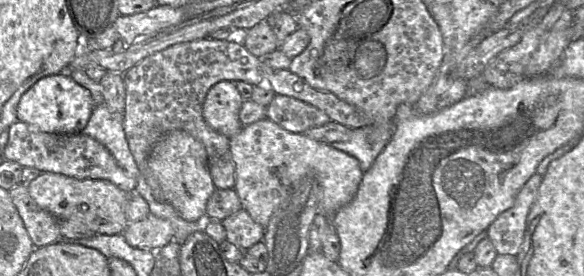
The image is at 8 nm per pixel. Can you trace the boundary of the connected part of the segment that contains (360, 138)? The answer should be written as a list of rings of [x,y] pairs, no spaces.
[[[369,126],[352,130],[350,139],[329,144],[335,149],[355,157],[359,161],[361,169],[365,172],[371,167],[384,147],[375,147],[368,142]]]

